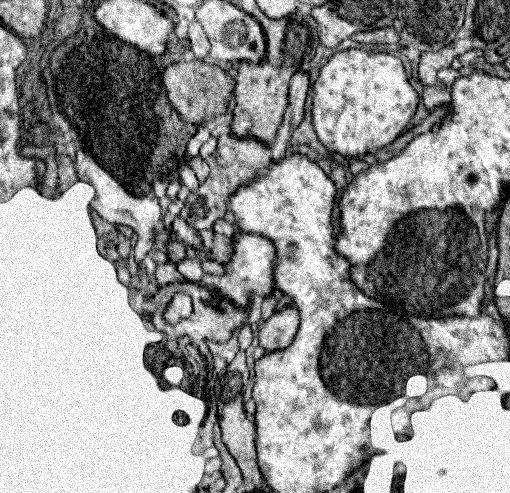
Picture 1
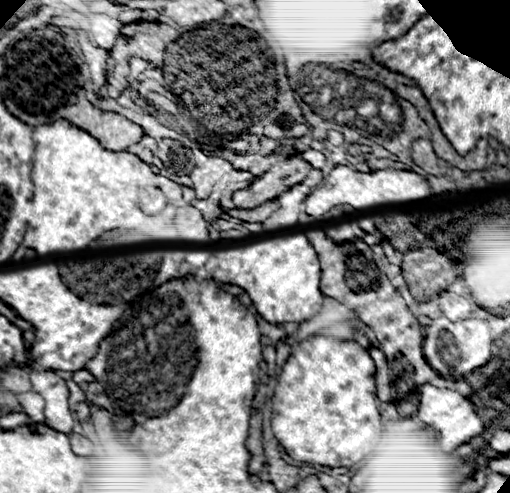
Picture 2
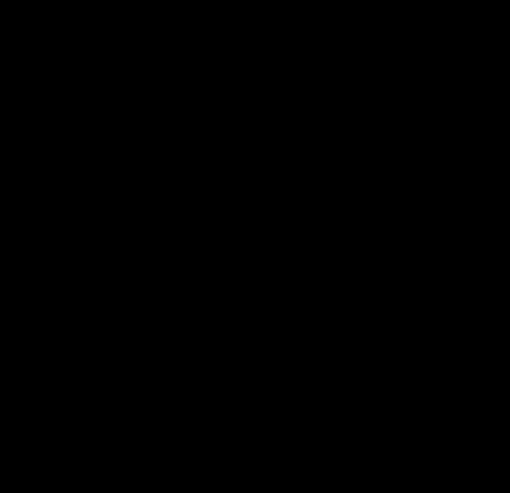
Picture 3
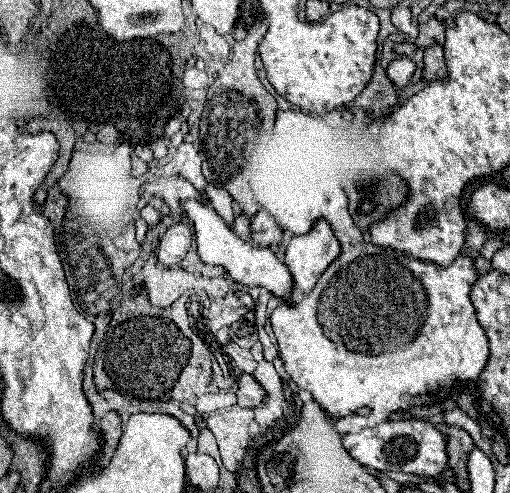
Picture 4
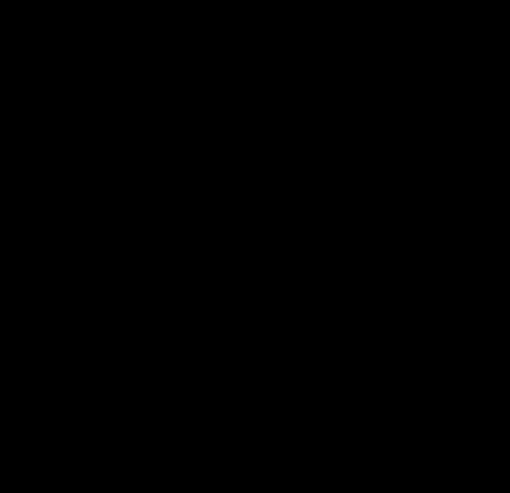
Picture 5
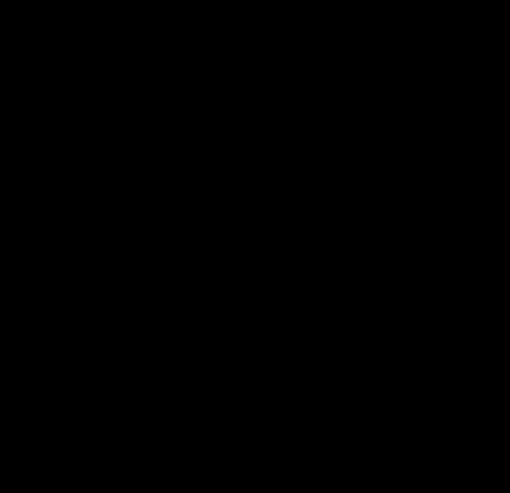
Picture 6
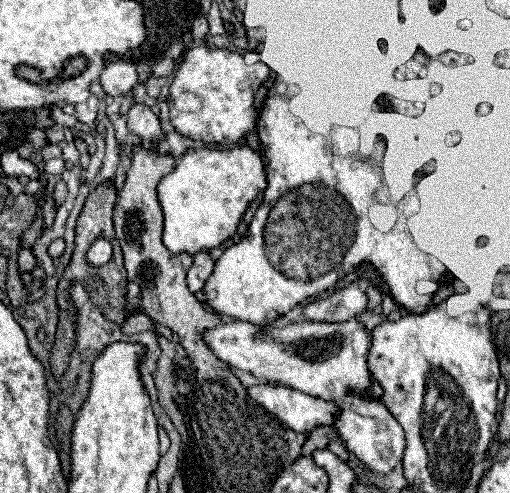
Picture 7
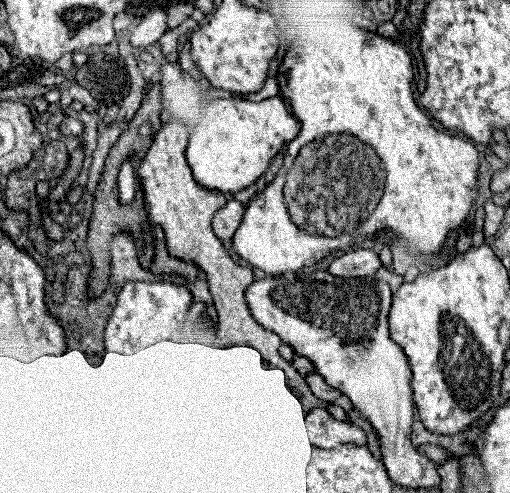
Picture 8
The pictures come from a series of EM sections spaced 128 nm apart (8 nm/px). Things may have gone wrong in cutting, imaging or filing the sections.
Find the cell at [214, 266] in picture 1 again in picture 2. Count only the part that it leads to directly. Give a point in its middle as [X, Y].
[258, 214]

